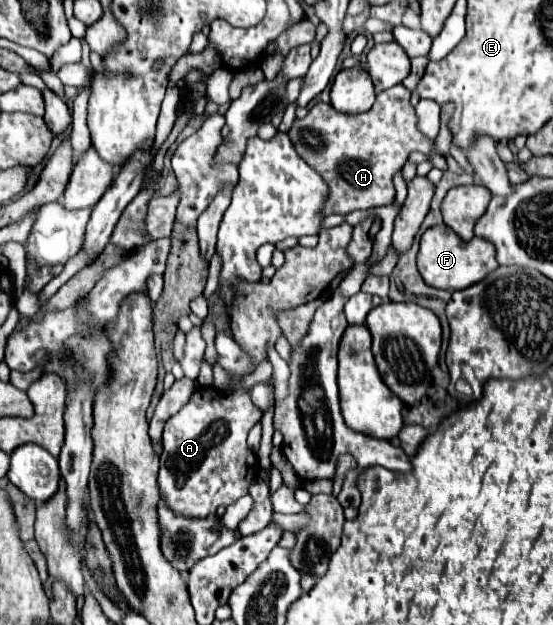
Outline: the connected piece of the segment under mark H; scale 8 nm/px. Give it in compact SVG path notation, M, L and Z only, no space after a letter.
M404 85L390 87L388 91L378 93L376 103L370 111L358 113L358 115L346 115L338 113L328 103L316 103L306 119L296 119L294 127L288 131L298 155L316 171L320 171L322 179L326 179L330 187L328 195L328 215L332 213L350 213L356 209L370 209L380 205L390 205L396 197L394 189L394 175L404 167L408 155L412 151L420 151L428 155L430 151L436 151L434 143L428 141L418 129L416 129L416 113L410 105L410 91Z

